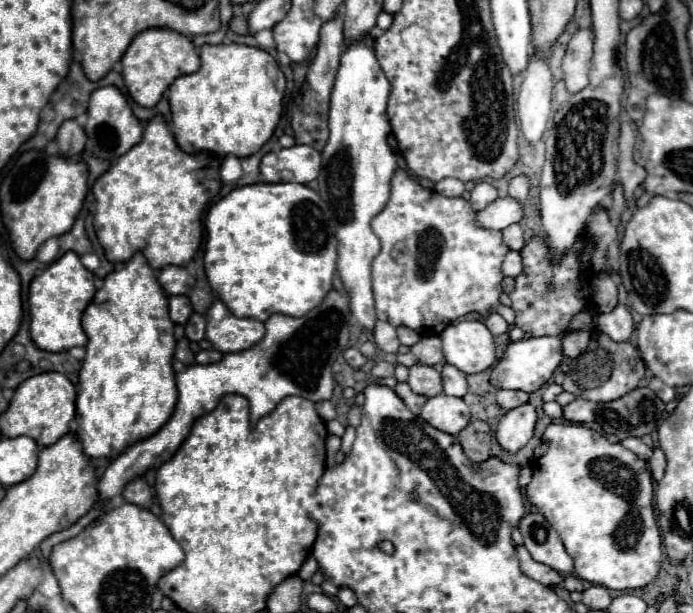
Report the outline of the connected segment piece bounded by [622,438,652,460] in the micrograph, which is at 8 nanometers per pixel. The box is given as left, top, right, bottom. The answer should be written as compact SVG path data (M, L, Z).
M626 438L626 440L622 440L622 444L642 460L648 460L652 456L652 448L648 448L640 438Z

